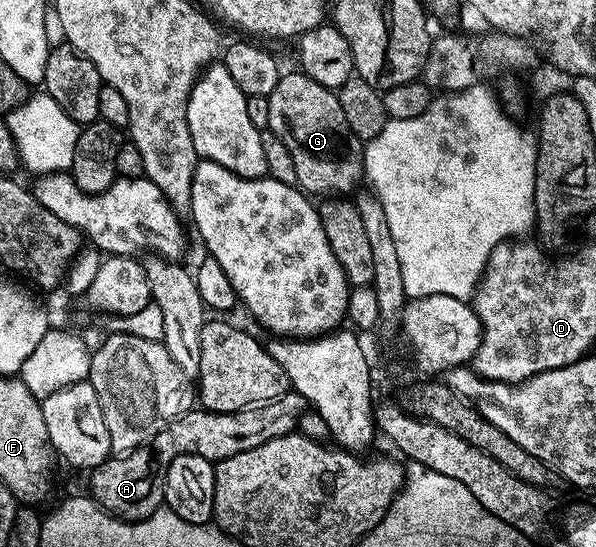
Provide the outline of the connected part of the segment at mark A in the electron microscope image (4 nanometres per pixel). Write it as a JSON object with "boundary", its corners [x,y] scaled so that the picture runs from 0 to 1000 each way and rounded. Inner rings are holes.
{"boundary":[[[485,711],[478,722],[468,722],[465,729],[456,731],[453,737],[440,737],[428,744],[414,744],[404,751],[388,751],[386,755],[366,755],[364,751],[346,751],[341,748],[314,751],[309,759],[299,761],[290,773],[284,773],[279,784],[267,788],[250,810],[242,812],[238,817],[230,817],[228,823],[216,828],[216,832],[196,830],[193,835],[180,839],[171,850],[153,856],[151,868],[154,868],[154,878],[149,879],[149,894],[146,892],[146,896],[151,899],[153,912],[156,912],[173,934],[181,936],[190,949],[208,949],[213,956],[230,956],[233,949],[252,945],[260,934],[270,932],[272,921],[275,920],[275,874],[285,857],[285,843],[292,843],[292,835],[299,835],[300,832],[337,832],[347,839],[367,843],[379,835],[393,835],[393,828],[413,828],[413,821],[433,821],[433,814],[446,814],[446,806],[460,806],[475,795],[492,793],[492,790],[498,786],[503,766],[510,761],[512,750],[513,739],[510,728],[507,728],[500,717]]]}

